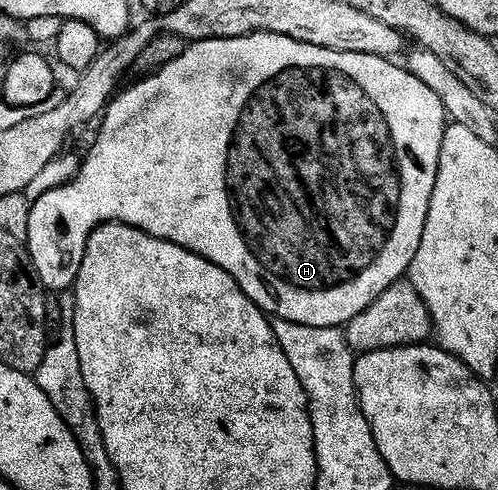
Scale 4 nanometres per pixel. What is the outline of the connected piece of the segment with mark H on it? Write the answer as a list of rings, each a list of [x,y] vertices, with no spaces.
[[[266,31],[255,33],[254,35],[235,37],[234,39],[204,39],[202,43],[189,43],[185,48],[185,52],[175,61],[171,61],[171,65],[167,65],[161,71],[156,71],[151,76],[138,78],[136,80],[138,83],[134,87],[127,88],[126,91],[118,90],[113,98],[109,100],[103,112],[103,118],[99,123],[101,132],[98,133],[97,140],[94,141],[93,148],[89,151],[89,156],[83,159],[80,164],[76,177],[62,187],[51,189],[43,197],[32,200],[33,208],[29,218],[27,246],[31,261],[41,279],[42,287],[49,293],[65,291],[68,287],[70,290],[76,284],[77,274],[80,273],[83,265],[87,241],[94,229],[102,227],[104,223],[125,223],[128,227],[134,227],[151,237],[179,245],[183,249],[187,249],[191,253],[195,253],[199,257],[219,265],[219,269],[223,269],[227,273],[231,273],[231,277],[235,277],[239,289],[243,289],[243,293],[247,293],[247,297],[254,305],[260,307],[266,315],[273,319],[291,321],[295,325],[344,328],[355,317],[359,317],[359,313],[367,310],[383,292],[391,289],[391,285],[402,282],[408,276],[411,261],[415,261],[415,253],[419,253],[419,245],[423,241],[423,229],[427,225],[427,213],[431,209],[431,197],[435,193],[435,181],[439,173],[439,153],[441,152],[447,126],[447,116],[443,109],[443,101],[439,101],[439,97],[435,97],[435,93],[431,89],[427,89],[427,85],[423,85],[423,81],[419,81],[419,77],[412,75],[404,66],[396,67],[393,63],[396,62],[379,55],[339,53],[331,49],[319,49],[319,45],[307,45],[303,41],[295,41],[291,37],[283,37]]]

